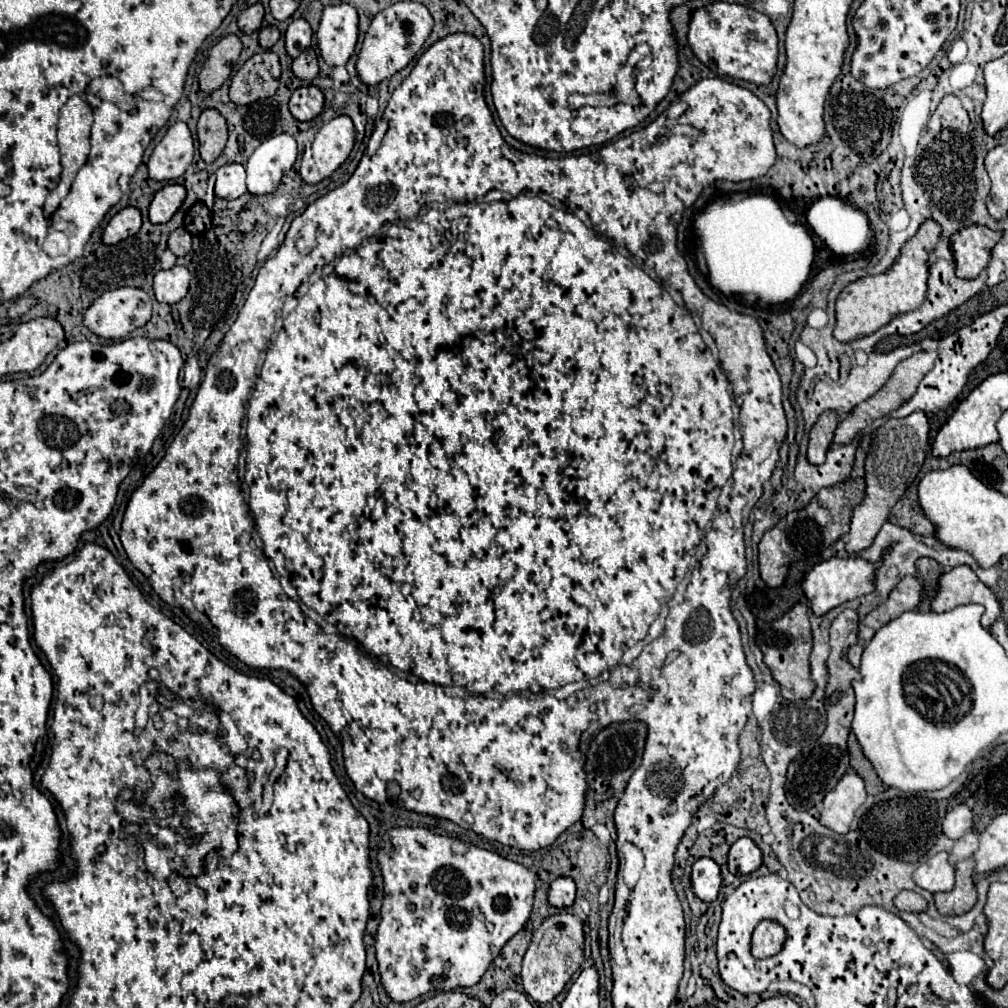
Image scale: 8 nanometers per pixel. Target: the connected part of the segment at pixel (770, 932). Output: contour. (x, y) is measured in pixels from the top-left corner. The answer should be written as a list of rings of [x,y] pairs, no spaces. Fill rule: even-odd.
[[[762,920],[752,936],[752,956],[770,958],[778,954],[786,940],[786,928],[774,920]]]

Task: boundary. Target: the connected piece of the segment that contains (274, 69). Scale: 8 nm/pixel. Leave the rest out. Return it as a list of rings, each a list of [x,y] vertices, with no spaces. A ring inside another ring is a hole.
[[[272,50],[254,54],[236,72],[230,84],[230,100],[238,106],[252,104],[276,94],[280,80],[280,62]]]

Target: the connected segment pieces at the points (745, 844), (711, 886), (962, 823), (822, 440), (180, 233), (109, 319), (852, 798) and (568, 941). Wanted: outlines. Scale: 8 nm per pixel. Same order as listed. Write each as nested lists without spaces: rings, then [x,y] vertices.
[[[740,838],[732,844],[728,854],[728,868],[736,876],[752,874],[762,866],[762,850],[752,838]]]
[[[698,858],[692,866],[692,886],[700,900],[714,902],[722,886],[720,866],[712,858]]]
[[[964,804],[956,806],[954,810],[950,810],[942,822],[942,832],[952,838],[958,840],[960,836],[964,836],[968,830],[972,828],[972,810]]]
[[[826,410],[814,424],[810,432],[810,444],[808,444],[808,460],[812,464],[824,462],[826,452],[832,446],[836,426],[838,426],[838,414],[834,410]]]
[[[176,228],[168,238],[168,248],[176,256],[186,256],[192,250],[192,236],[184,228]]]
[[[140,288],[104,292],[84,314],[84,324],[100,338],[120,340],[142,328],[152,314],[150,298]]]
[[[848,768],[836,788],[826,794],[820,822],[838,834],[848,834],[854,812],[864,804],[864,800],[864,780],[852,768]]]
[[[560,912],[544,920],[544,924],[534,932],[530,948],[524,954],[524,964],[522,964],[522,984],[526,994],[538,1002],[550,1002],[556,998],[566,982],[572,978],[572,974],[582,966],[584,962],[584,932],[582,932],[582,922],[568,914]]]

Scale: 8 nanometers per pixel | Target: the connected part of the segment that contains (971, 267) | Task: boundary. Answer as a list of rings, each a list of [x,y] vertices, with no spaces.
[[[984,226],[962,228],[952,236],[950,246],[956,258],[956,276],[974,280],[990,262],[990,252],[1002,238],[1002,232],[994,232]]]

